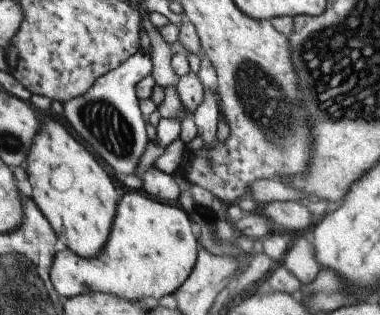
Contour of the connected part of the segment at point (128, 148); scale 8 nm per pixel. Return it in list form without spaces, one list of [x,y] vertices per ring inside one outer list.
[[[150,48],[147,53],[136,52],[116,70],[108,72],[96,81],[86,94],[82,94],[64,104],[63,115],[74,128],[76,134],[92,148],[116,173],[134,174],[148,148],[145,113],[141,109],[142,98],[137,95],[141,80],[153,75],[154,60]]]

